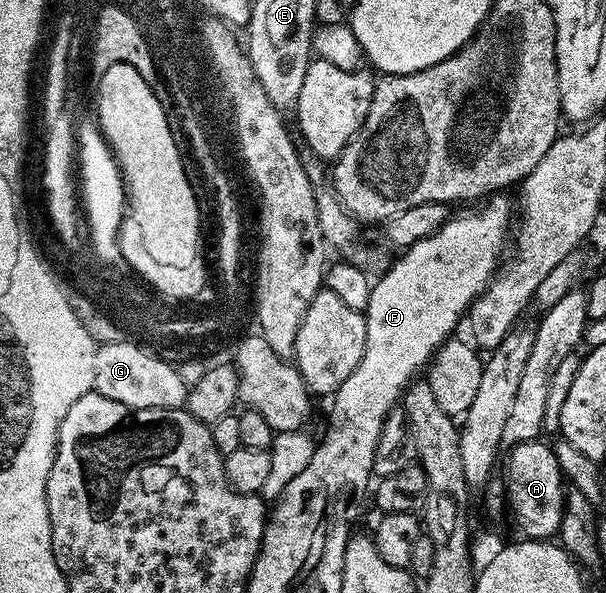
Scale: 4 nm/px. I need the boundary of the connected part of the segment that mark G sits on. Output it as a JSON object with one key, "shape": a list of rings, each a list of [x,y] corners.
{"shape":[[[138,346],[102,347],[94,356],[92,383],[95,391],[127,408],[183,409],[188,399],[188,387],[182,382],[175,363],[167,364],[162,355]]]}

